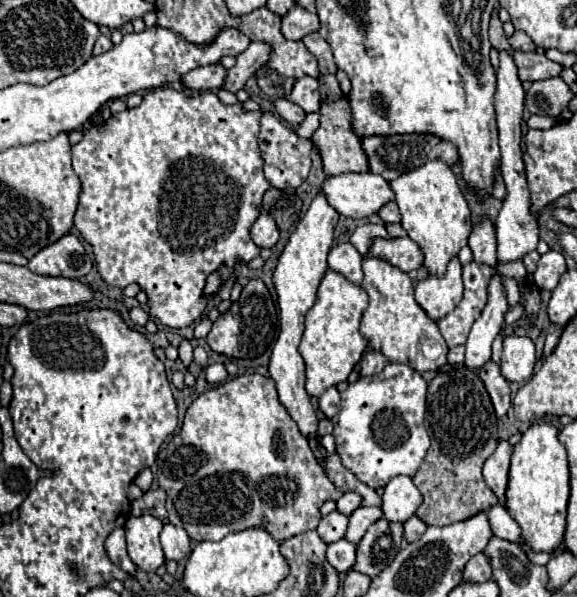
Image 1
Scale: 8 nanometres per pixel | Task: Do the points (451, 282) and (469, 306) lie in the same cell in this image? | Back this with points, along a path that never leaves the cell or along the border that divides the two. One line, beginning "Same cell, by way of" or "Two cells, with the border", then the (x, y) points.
Two cells, with the border (437, 321), (447, 316), (447, 314), (450, 314), (459, 305), (459, 302), (461, 302), (461, 300), (463, 299), (464, 284), (462, 279), (462, 265)

